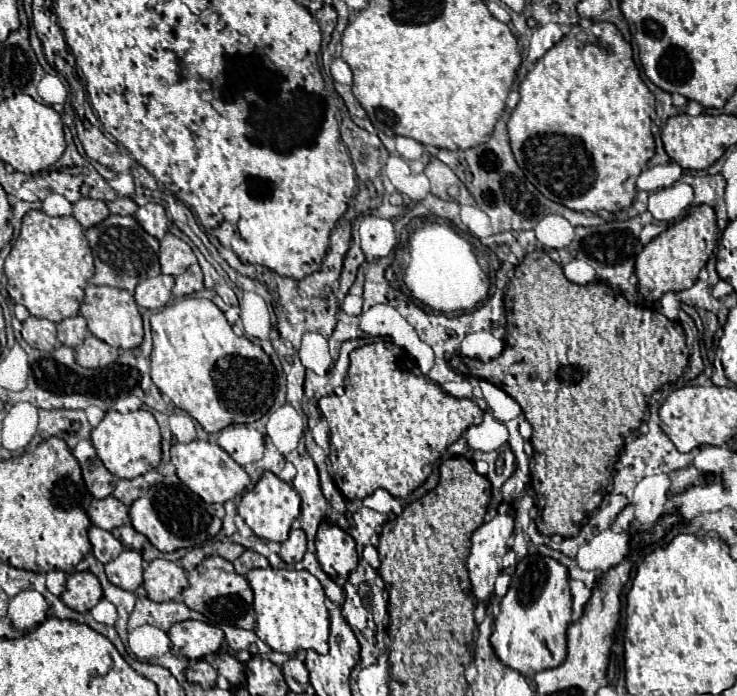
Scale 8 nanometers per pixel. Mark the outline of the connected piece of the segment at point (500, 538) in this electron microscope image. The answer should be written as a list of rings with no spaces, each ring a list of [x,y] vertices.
[[[498,514],[492,522],[482,524],[472,534],[472,550],[466,566],[470,572],[472,594],[478,602],[488,604],[494,594],[494,582],[502,570],[502,558],[508,552],[508,538],[512,536],[512,530],[512,516]]]

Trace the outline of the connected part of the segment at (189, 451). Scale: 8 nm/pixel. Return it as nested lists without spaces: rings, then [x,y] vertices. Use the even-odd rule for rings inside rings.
[[[194,440],[188,444],[172,444],[170,454],[172,454],[172,464],[176,466],[178,478],[194,494],[198,494],[206,504],[214,504],[214,502],[224,504],[236,498],[238,494],[242,494],[246,486],[250,484],[250,476],[246,474],[246,470],[240,464],[236,464],[228,456],[228,452],[224,452],[218,444],[212,444],[206,440]]]

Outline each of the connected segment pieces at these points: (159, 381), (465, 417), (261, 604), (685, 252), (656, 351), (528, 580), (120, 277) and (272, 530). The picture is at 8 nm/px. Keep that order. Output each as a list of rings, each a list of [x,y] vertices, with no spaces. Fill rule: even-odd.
[[[180,298],[158,310],[152,324],[152,382],[178,408],[200,422],[206,432],[262,418],[276,396],[276,368],[266,352],[236,336],[222,310],[206,298]]]
[[[394,342],[352,350],[346,394],[322,398],[318,406],[330,424],[334,482],[348,500],[362,500],[376,488],[384,488],[396,498],[408,498],[430,476],[432,464],[442,452],[484,416],[474,400],[454,398],[426,380],[416,360]]]
[[[260,568],[246,574],[254,590],[254,612],[256,612],[256,636],[266,642],[272,650],[294,654],[296,650],[328,652],[330,614],[326,608],[326,594],[318,578],[304,570],[274,570]]]
[[[700,204],[692,214],[658,234],[650,244],[636,258],[636,276],[638,276],[638,290],[648,302],[656,302],[666,292],[680,292],[690,288],[702,266],[706,266],[708,258],[714,252],[718,240],[718,226],[716,214],[710,206]]]
[[[534,250],[534,252],[526,254],[526,258],[516,266],[516,272],[514,272],[514,276],[510,278],[510,282],[506,286],[504,306],[506,306],[506,320],[508,320],[504,352],[500,356],[496,356],[496,360],[490,360],[486,364],[478,362],[478,360],[466,360],[466,366],[468,366],[470,376],[484,378],[488,382],[498,384],[502,390],[506,390],[520,404],[526,420],[534,428],[534,434],[532,434],[530,442],[532,442],[532,448],[536,452],[534,460],[532,460],[532,490],[536,494],[536,508],[540,512],[540,522],[536,522],[538,530],[544,536],[554,536],[554,534],[564,536],[564,538],[578,536],[578,532],[584,526],[588,514],[594,512],[600,506],[600,502],[604,500],[604,496],[608,494],[608,490],[610,490],[610,474],[612,474],[612,468],[616,464],[616,456],[618,456],[620,448],[624,446],[626,436],[634,434],[634,430],[638,430],[638,426],[643,423],[648,408],[648,396],[658,390],[662,384],[670,382],[670,378],[674,382],[674,380],[678,380],[682,376],[682,370],[688,364],[686,334],[684,334],[684,328],[678,322],[668,320],[666,316],[658,314],[656,310],[642,308],[642,306],[636,306],[636,304],[628,302],[618,290],[610,288],[604,282],[594,282],[594,284],[584,284],[584,286],[570,282],[564,276],[562,266],[558,262],[554,262],[544,250]]]
[[[532,554],[516,564],[512,584],[500,602],[500,614],[494,620],[492,648],[496,656],[524,676],[556,668],[566,658],[566,628],[572,622],[572,592],[568,568],[558,560]]]
[[[110,214],[100,224],[86,230],[86,238],[90,242],[96,272],[90,278],[90,284],[96,286],[114,286],[134,292],[140,280],[160,274],[158,264],[158,240],[144,232],[144,228],[134,220],[134,216],[118,216]]]
[[[264,472],[262,478],[256,482],[254,490],[250,490],[242,496],[242,500],[238,504],[238,514],[244,518],[244,522],[252,528],[252,532],[256,536],[260,536],[264,540],[284,542],[288,538],[294,518],[300,514],[300,496],[290,484],[282,482],[276,474]]]

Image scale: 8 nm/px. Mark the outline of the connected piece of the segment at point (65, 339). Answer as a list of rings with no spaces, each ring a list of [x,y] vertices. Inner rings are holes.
[[[80,314],[72,316],[72,318],[64,318],[62,322],[56,324],[56,328],[58,328],[58,340],[70,348],[80,346],[84,342],[86,332],[88,332],[86,320]]]

